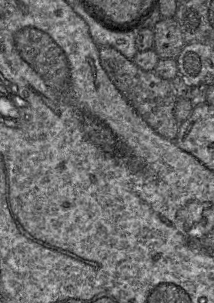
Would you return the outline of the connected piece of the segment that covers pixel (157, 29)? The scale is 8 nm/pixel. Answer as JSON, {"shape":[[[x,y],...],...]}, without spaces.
{"shape":[[[162,18],[153,28],[153,50],[161,59],[176,59],[186,44],[177,21]]]}

